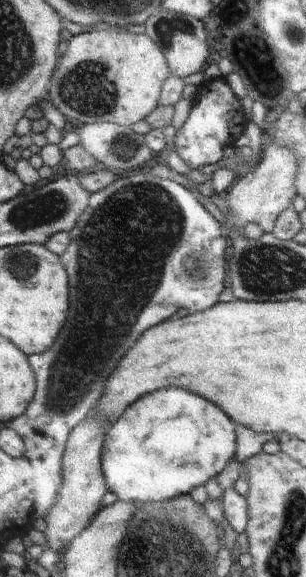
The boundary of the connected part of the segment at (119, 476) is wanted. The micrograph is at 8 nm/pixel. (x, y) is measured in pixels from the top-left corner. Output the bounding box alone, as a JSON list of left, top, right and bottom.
[101,388,236,502]

